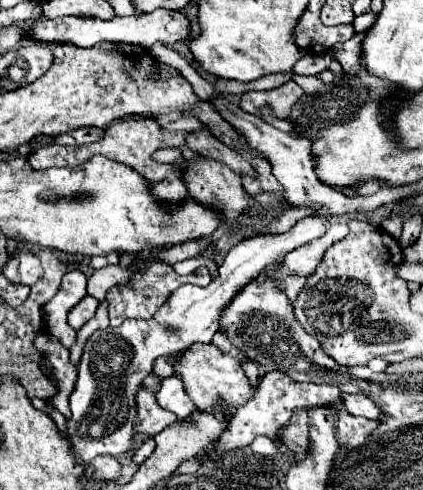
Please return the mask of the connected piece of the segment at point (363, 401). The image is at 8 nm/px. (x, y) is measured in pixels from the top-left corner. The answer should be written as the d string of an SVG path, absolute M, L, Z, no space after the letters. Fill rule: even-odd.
M350 394L350 396L346 396L346 408L348 408L350 414L356 414L356 416L364 414L364 416L374 418L374 420L380 420L384 416L384 412L364 394Z

